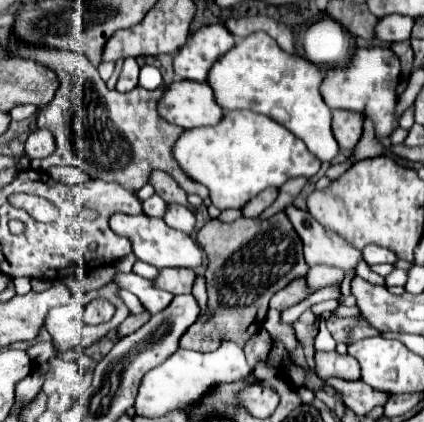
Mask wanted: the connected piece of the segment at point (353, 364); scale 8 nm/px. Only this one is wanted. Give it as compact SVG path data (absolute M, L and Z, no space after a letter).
M337 350L333 352L315 352L315 374L321 380L327 378L341 378L341 380L359 380L359 362L351 354L339 354Z

